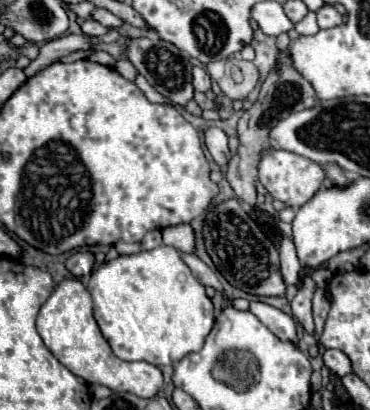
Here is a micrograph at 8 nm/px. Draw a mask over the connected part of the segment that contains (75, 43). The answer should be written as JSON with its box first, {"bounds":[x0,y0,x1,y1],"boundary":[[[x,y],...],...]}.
{"bounds":[24,34,92,76],"boundary":[[[68,34],[68,36],[62,36],[62,38],[56,38],[56,40],[50,40],[46,42],[42,48],[40,48],[40,54],[36,60],[30,62],[30,66],[24,70],[26,76],[34,76],[38,74],[40,70],[44,70],[46,66],[50,66],[52,62],[56,62],[58,58],[62,56],[68,56],[76,50],[90,50],[92,48],[92,38],[90,36],[84,36],[84,34]]]}

